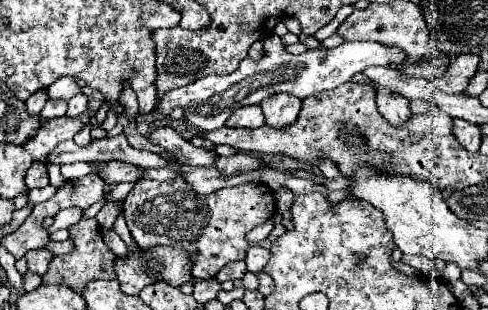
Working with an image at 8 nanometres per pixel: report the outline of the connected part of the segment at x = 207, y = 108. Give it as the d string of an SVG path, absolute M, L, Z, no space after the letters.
M277 34L269 36L265 44L265 56L259 60L245 58L239 68L233 74L227 76L205 76L201 80L195 80L187 86L167 90L163 96L157 98L155 114L169 116L175 108L183 108L185 120L201 130L217 130L225 126L227 118L241 106L249 104L261 104L265 98L275 96L279 92L287 92L297 98L307 98L313 94L319 94L323 90L333 90L341 86L343 82L349 82L353 74L363 72L369 66L393 66L401 64L405 60L405 54L397 48L381 46L377 42L347 42L331 50L307 50L305 54L293 56L289 54L281 38Z

